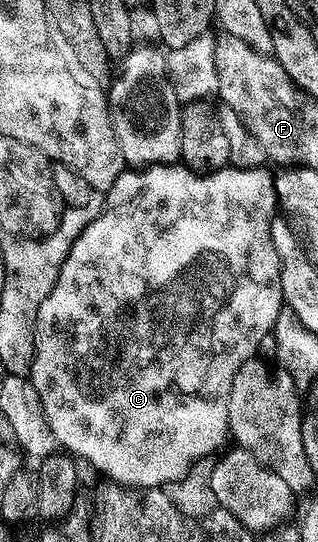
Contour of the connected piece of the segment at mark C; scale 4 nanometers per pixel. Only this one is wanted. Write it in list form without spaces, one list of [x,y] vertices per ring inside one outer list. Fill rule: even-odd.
[[[157,164],[154,166],[144,167],[142,170],[124,170],[117,178],[117,182],[113,182],[113,186],[105,193],[107,205],[103,208],[103,213],[92,215],[91,221],[87,223],[85,228],[81,230],[79,237],[69,250],[69,254],[65,258],[65,262],[61,266],[61,270],[57,274],[57,282],[53,286],[53,290],[49,290],[49,294],[45,298],[45,302],[41,302],[41,310],[37,310],[37,326],[35,327],[35,356],[31,360],[31,371],[29,379],[33,387],[37,390],[37,394],[41,400],[43,414],[49,424],[49,430],[53,430],[55,435],[55,443],[60,449],[66,450],[72,457],[81,458],[91,463],[96,473],[103,472],[108,481],[123,484],[127,488],[163,488],[169,483],[177,482],[185,478],[189,474],[191,467],[199,459],[205,459],[212,455],[214,448],[222,449],[224,447],[223,439],[226,441],[229,436],[227,427],[227,415],[229,414],[229,390],[233,387],[233,374],[237,374],[237,370],[241,370],[241,366],[246,360],[256,359],[259,347],[263,344],[263,339],[270,337],[275,331],[275,323],[277,322],[277,314],[283,307],[283,291],[281,290],[281,270],[279,269],[279,259],[277,258],[277,250],[273,246],[273,238],[271,237],[271,220],[277,211],[277,201],[275,198],[275,178],[274,175],[266,167],[262,168],[237,168],[228,166],[219,169],[218,172],[208,172],[200,174],[192,172],[186,166],[176,166],[175,164]]]

